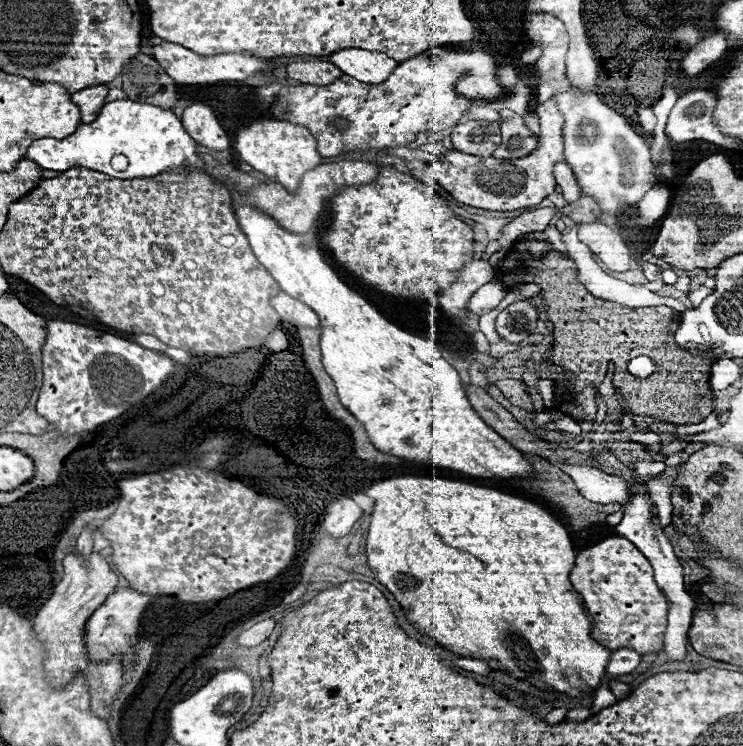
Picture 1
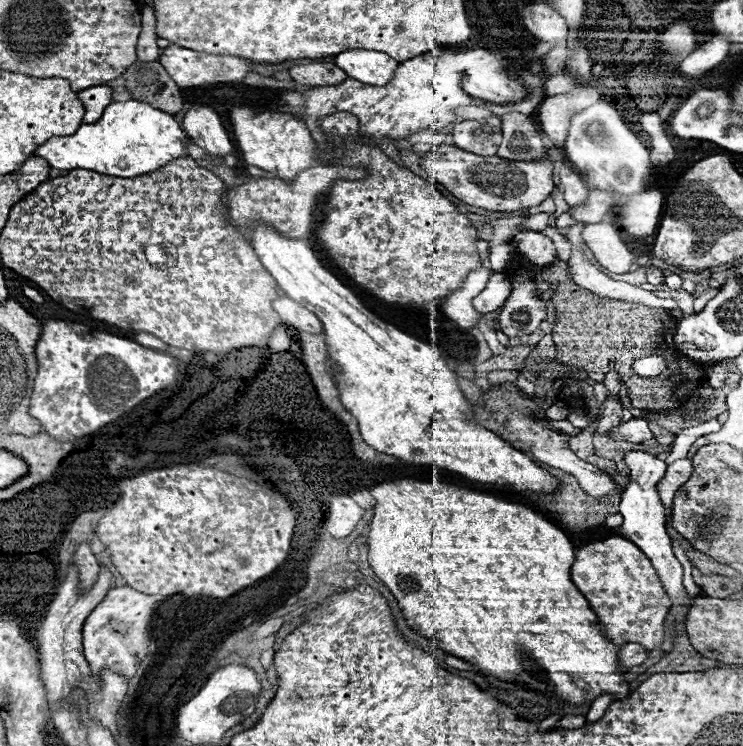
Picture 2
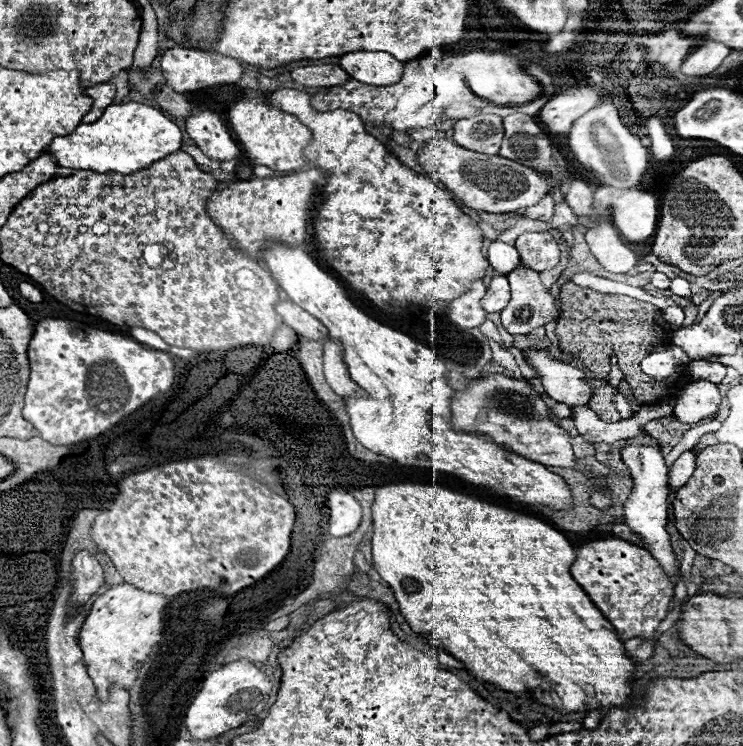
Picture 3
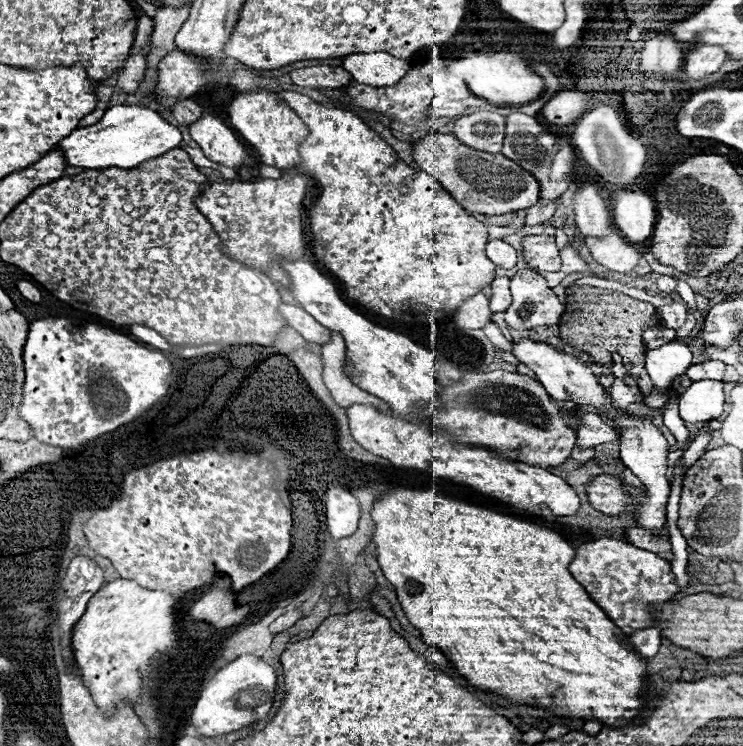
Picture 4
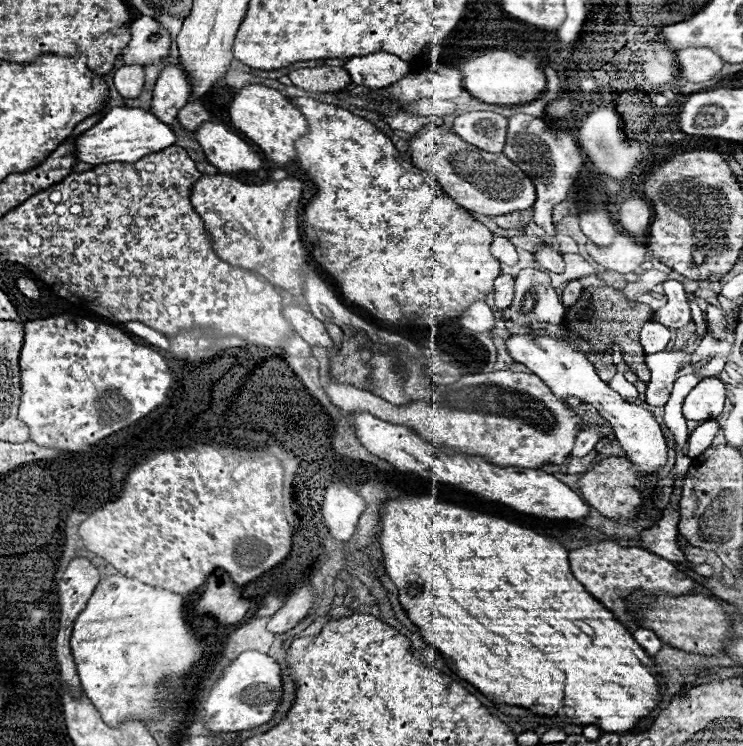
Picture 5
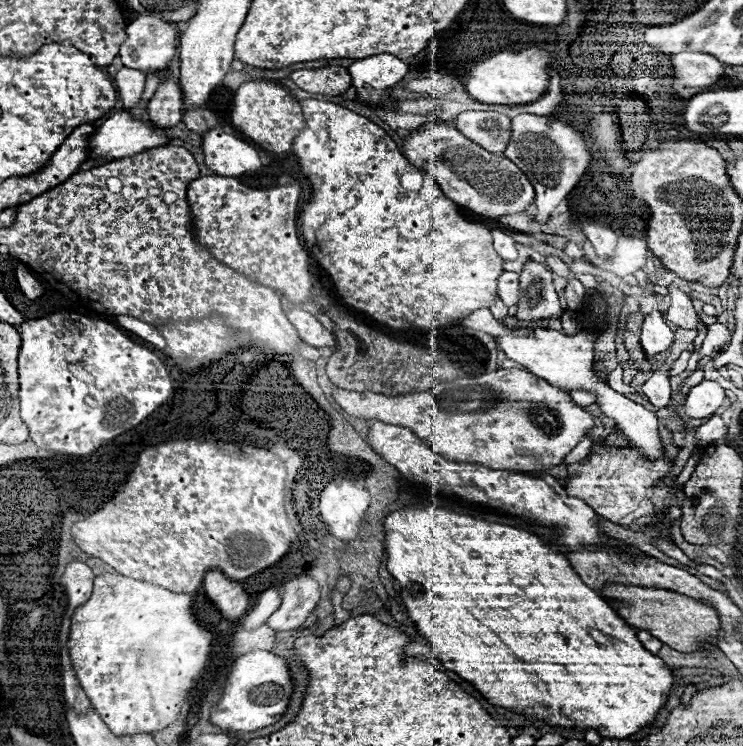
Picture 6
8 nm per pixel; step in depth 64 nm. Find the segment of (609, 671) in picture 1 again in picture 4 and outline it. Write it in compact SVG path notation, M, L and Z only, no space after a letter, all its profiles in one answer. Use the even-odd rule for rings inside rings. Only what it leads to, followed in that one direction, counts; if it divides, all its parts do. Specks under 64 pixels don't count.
M648 628L648 630L640 630L640 632L634 632L630 636L630 644L632 648L642 654L642 658L652 658L656 656L658 648L660 648L660 628Z

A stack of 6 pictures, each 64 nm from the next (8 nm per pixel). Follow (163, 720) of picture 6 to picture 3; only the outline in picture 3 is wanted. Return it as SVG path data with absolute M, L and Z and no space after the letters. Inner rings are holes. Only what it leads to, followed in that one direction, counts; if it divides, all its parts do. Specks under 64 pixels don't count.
M122 582L118 586L108 588L94 600L96 602L90 604L88 616L80 630L80 648L84 652L88 674L96 686L96 694L100 700L106 700L110 684L118 684L128 690L132 688L138 674L138 666L148 658L152 646L164 640L162 614L170 598L162 594L150 594Z

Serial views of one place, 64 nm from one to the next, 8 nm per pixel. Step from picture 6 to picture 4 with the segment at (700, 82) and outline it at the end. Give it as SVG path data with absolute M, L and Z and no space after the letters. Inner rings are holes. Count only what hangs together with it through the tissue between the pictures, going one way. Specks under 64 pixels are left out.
M698 46L686 52L682 72L692 80L702 80L714 74L726 60L726 52L720 46Z

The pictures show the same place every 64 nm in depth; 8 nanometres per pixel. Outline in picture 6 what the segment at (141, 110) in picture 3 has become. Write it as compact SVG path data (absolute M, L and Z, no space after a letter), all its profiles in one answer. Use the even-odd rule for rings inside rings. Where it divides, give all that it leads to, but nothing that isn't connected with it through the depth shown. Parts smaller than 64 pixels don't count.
M120 110L114 112L102 126L94 130L94 134L88 138L88 158L108 158L108 160L118 160L118 158L132 158L136 154L142 154L152 148L166 146L170 140L164 132L164 128L156 126L150 120L136 118L134 114Z

